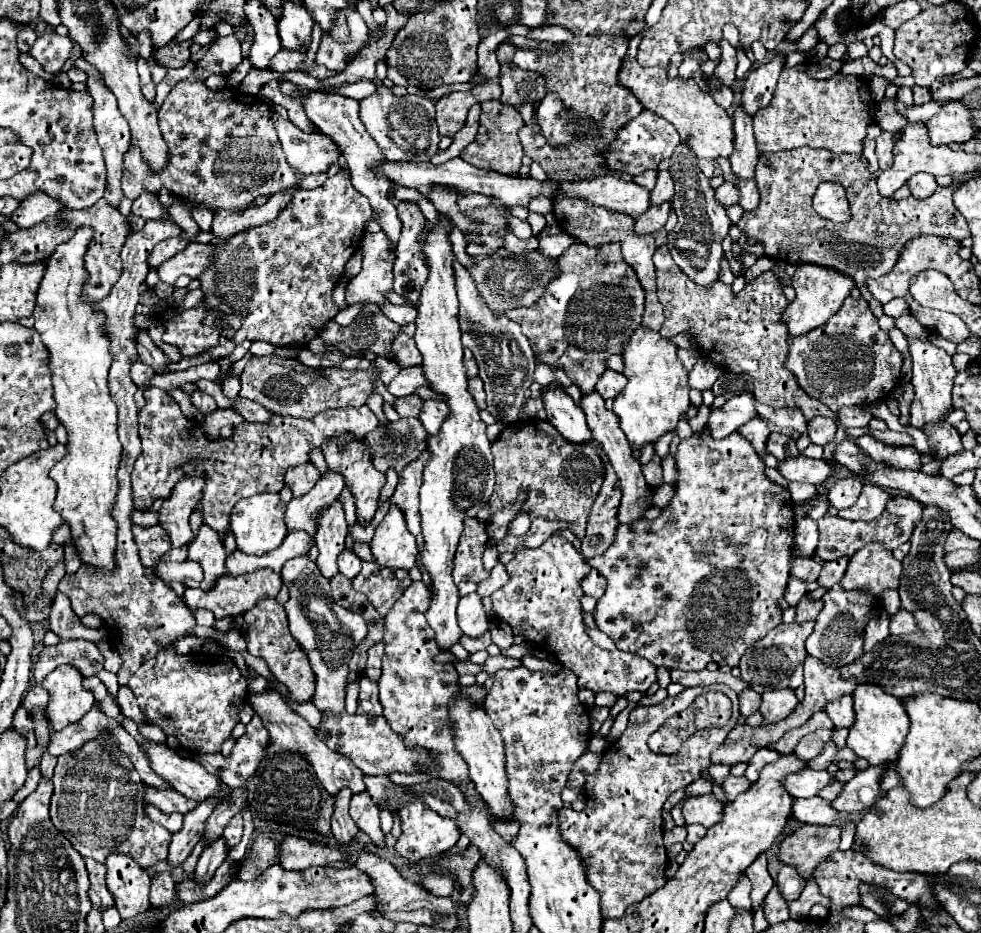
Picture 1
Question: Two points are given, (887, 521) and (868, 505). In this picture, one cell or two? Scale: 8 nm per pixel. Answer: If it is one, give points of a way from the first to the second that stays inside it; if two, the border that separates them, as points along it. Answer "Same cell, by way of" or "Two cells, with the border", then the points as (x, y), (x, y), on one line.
Two cells, with the border (838, 516), (840, 516), (840, 518), (853, 521), (870, 521), (876, 519), (884, 511), (884, 508), (888, 503), (889, 497), (891, 497), (892, 494)

